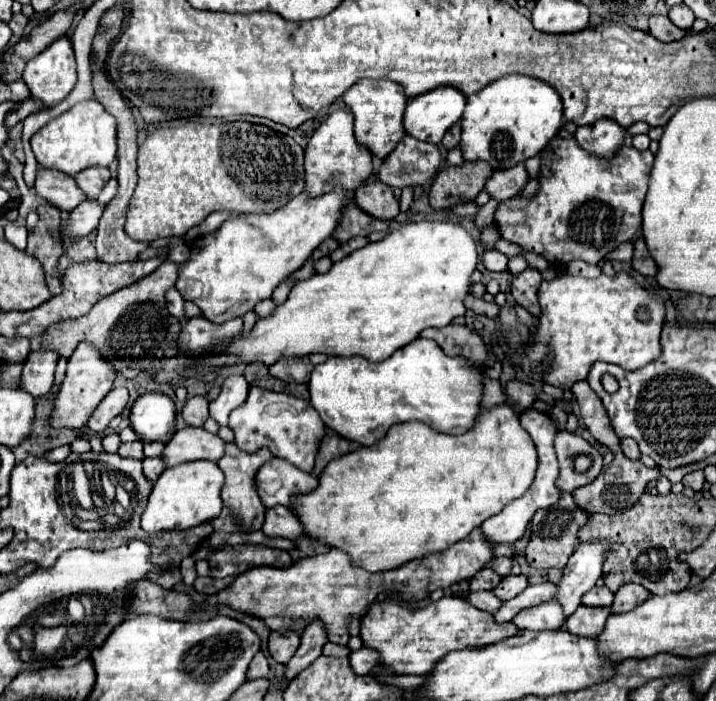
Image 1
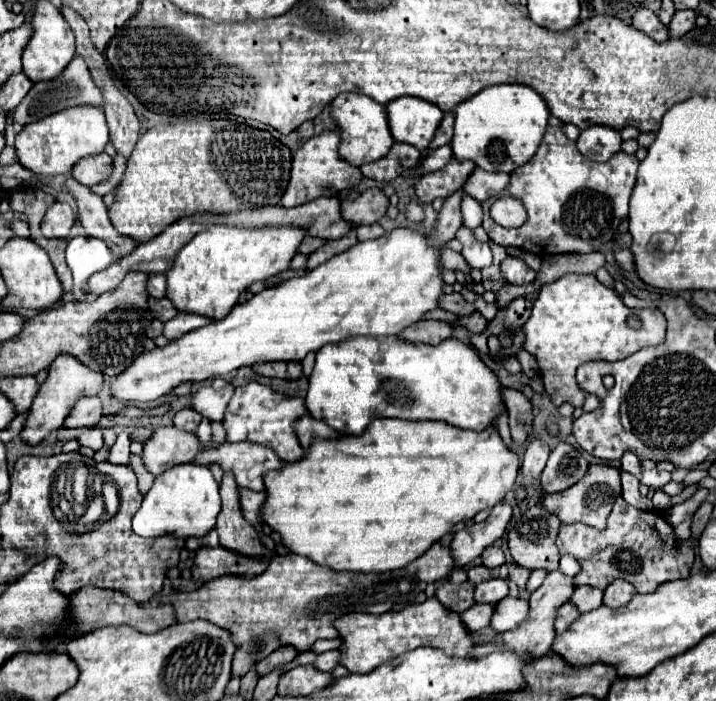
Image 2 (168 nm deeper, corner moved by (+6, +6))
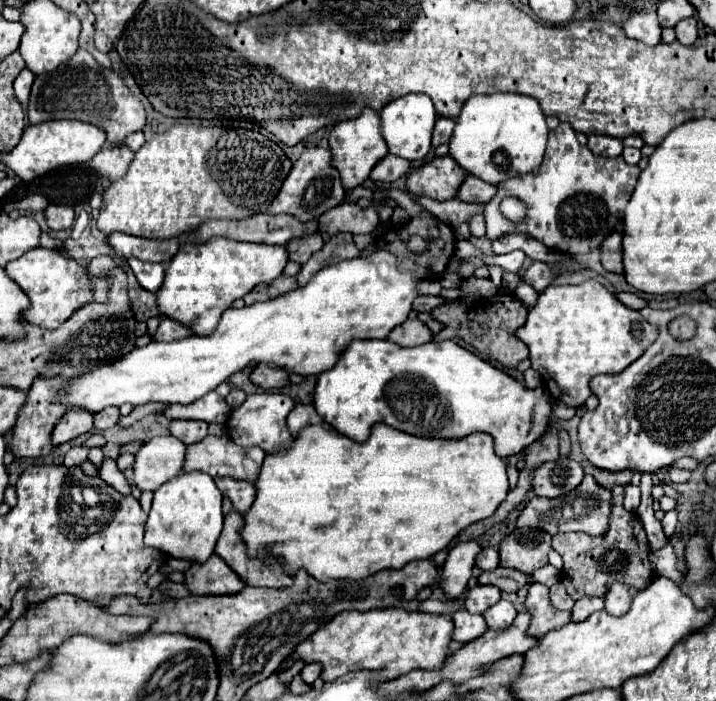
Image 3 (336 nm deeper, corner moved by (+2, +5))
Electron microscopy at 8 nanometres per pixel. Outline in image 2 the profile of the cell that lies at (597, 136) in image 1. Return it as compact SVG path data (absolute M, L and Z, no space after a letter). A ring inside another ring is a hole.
M593 125L581 131L577 139L577 149L591 161L609 161L621 149L621 135L609 127Z

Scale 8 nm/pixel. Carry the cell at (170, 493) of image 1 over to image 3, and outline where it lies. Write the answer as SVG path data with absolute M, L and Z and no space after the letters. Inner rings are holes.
M183 472L165 482L153 496L153 506L145 524L145 544L167 552L173 558L205 562L223 530L221 492L205 472Z

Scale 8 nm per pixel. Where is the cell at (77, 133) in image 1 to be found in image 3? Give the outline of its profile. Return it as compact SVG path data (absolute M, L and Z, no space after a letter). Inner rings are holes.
M51 120L41 122L35 126L29 126L23 132L21 142L3 156L3 162L25 182L35 180L37 176L43 176L45 172L51 172L55 168L63 166L83 166L87 164L105 144L105 132L89 122L81 120Z

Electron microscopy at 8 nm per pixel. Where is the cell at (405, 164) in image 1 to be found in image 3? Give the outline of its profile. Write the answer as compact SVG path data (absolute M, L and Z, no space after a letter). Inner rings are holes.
M387 154L373 170L371 170L371 180L373 182L395 182L399 176L407 174L411 170L411 162L395 156L395 154Z

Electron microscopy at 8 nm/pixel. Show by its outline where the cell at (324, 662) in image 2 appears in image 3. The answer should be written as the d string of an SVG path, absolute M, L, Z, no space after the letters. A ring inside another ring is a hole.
M315 662L307 664L307 666L301 670L301 676L303 676L303 680L305 680L307 684L313 684L313 682L321 676L321 664L315 664Z

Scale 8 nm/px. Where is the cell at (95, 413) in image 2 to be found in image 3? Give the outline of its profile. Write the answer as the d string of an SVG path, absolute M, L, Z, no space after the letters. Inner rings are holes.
M67 410L67 414L59 420L53 430L53 444L59 446L69 442L93 428L93 414L89 410Z

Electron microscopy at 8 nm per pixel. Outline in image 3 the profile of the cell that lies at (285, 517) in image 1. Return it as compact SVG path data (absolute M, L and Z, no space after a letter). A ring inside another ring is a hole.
M219 478L215 482L217 482L219 490L231 498L237 512L245 514L251 508L251 504L255 502L257 488L249 482L241 482L241 480L233 480L233 478Z

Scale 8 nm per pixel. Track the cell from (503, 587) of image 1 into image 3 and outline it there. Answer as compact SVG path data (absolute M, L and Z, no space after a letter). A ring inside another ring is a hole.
M475 586L465 594L465 610L473 614L485 612L499 600L501 600L501 590L497 590L497 586Z

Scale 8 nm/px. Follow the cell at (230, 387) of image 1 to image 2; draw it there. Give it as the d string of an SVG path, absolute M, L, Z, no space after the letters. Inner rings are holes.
M227 383L223 389L213 389L209 385L199 387L199 391L191 395L191 407L209 421L221 421L233 391L235 387L231 383Z

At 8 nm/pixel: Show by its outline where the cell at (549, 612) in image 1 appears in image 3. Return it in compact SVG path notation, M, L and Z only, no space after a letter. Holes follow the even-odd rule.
M499 600L495 606L491 606L489 610L485 610L483 616L485 616L489 628L503 630L503 628L507 628L517 618L517 608L513 606L513 602Z

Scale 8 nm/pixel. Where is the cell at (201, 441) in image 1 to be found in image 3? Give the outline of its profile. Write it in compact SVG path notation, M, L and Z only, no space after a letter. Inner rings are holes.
M155 436L135 454L135 484L141 490L157 490L167 480L183 472L187 446L181 440L167 436Z

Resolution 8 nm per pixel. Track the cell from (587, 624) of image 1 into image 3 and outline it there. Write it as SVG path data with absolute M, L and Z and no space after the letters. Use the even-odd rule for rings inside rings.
M537 582L531 584L525 606L533 616L533 622L529 626L529 634L535 638L543 638L547 632L559 630L571 622L571 612L557 610L551 606L549 588L543 584Z

